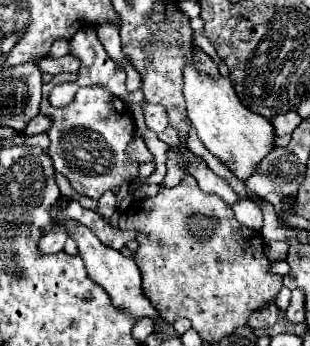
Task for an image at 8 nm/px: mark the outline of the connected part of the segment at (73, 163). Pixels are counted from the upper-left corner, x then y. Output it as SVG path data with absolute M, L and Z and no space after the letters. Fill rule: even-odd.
M45 83L43 87L43 101L41 101L41 113L45 117L51 117L53 125L47 131L51 145L49 145L49 155L53 159L53 167L63 173L69 181L71 187L79 193L79 195L87 195L91 199L99 199L105 191L113 191L113 189L121 189L123 185L129 185L131 181L135 181L139 177L139 163L133 161L127 155L127 147L133 141L135 135L135 119L133 113L129 109L117 111L113 107L113 93L103 87L103 85L89 85L89 87L81 87L73 99L73 103L69 103L63 109L55 109L49 103L49 91L53 89L53 83Z

